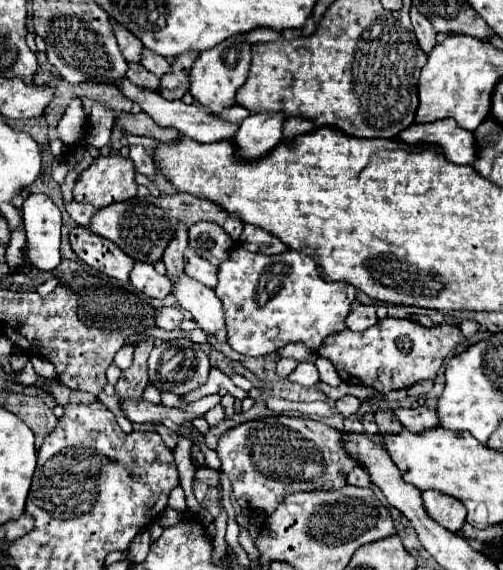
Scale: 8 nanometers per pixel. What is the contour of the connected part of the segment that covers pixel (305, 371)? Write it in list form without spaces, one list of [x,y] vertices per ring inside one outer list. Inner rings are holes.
[[[301,362],[293,374],[289,374],[289,380],[291,382],[297,382],[297,384],[303,384],[303,386],[315,386],[319,382],[319,372],[315,368],[315,364],[309,364],[309,362]]]

